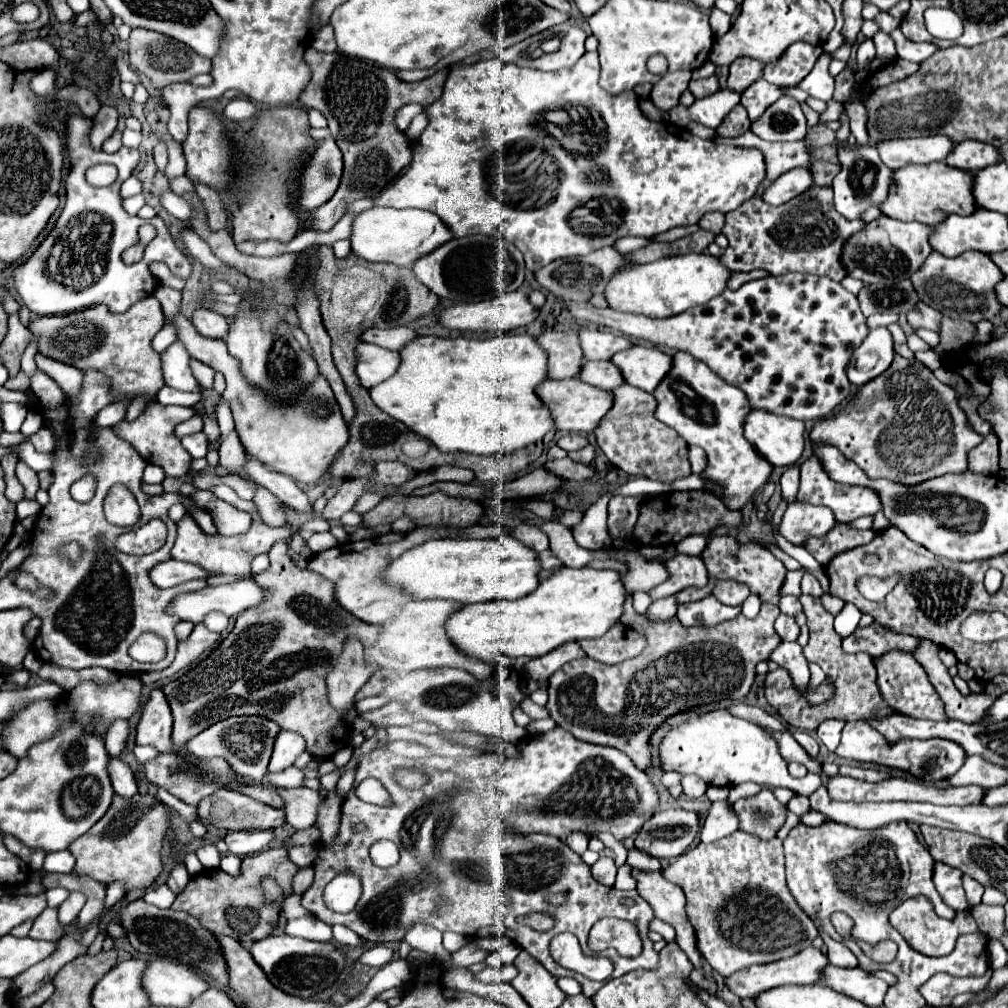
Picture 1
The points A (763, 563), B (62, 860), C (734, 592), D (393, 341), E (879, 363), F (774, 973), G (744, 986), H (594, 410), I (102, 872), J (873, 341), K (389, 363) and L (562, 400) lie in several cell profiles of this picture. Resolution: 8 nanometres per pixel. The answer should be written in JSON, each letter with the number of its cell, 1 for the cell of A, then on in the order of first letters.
{"A":1,"B":2,"C":3,"D":4,"E":5,"F":6,"G":6,"H":7,"I":8,"J":5,"K":9,"L":7}

